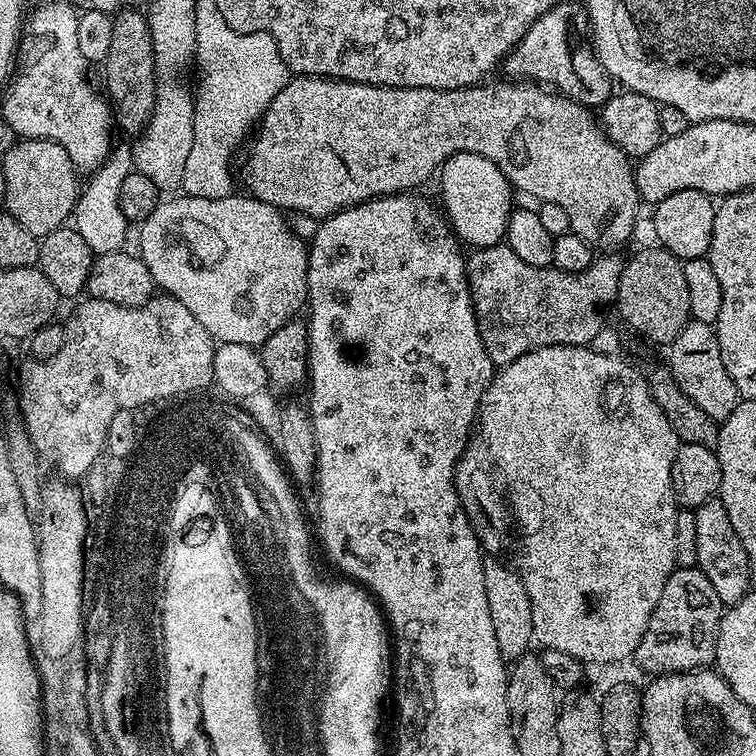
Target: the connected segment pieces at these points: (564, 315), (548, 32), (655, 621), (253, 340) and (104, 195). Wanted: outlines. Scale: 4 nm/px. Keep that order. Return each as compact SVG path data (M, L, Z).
M501 242L490 246L489 248L478 248L469 251L466 256L466 263L468 265L468 289L472 295L472 305L474 306L474 314L478 322L478 334L482 334L482 346L486 346L486 354L490 354L493 365L503 366L514 362L518 358L522 358L522 354L526 354L535 348L542 346L578 346L579 344L588 346L591 345L592 339L598 334L602 327L600 321L600 311L604 307L611 305L618 294L618 282L620 275L624 269L624 260L621 257L616 257L616 254L600 254L593 259L592 265L584 272L563 272L558 267L550 268L535 268L526 262L522 262L522 258L518 258L518 254L514 254L514 250L509 248L507 243Z
M561 2L542 14L526 30L512 51L504 57L502 68L516 82L535 82L545 85L561 96L583 104L589 110L599 109L614 92L614 81L605 68L596 61L588 31L588 13L583 3Z
M677 567L662 586L662 598L650 614L650 622L634 653L634 661L649 677L665 676L671 672L694 672L707 669L716 662L716 639L720 629L722 605L710 578L695 568Z
M180 194L177 200L165 199L161 202L154 210L154 214L150 214L150 218L146 218L139 225L140 249L138 249L138 255L150 270L153 285L161 293L173 296L178 302L182 302L182 306L186 306L186 310L190 310L190 314L194 314L194 318L198 318L198 322L202 322L202 326L206 326L206 330L212 335L213 340L219 343L260 346L270 338L270 334L274 334L282 325L293 319L297 315L296 311L299 308L301 311L305 307L308 298L308 244L300 241L300 236L294 229L288 228L284 216L285 213L281 209L261 200L255 200L253 196L247 194L233 194L226 198L214 198L213 200Z
M115 145L107 158L87 177L87 184L79 191L76 208L72 215L74 227L78 230L86 244L90 246L93 255L114 253L125 247L125 240L130 228L130 222L122 214L119 205L119 187L123 179L132 172L132 150L129 145Z

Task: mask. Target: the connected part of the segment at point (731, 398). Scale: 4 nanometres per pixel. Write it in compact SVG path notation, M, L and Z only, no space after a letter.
M689 319L688 325L673 338L667 352L666 363L674 374L674 382L682 386L682 394L686 394L690 402L702 406L704 413L710 414L712 420L722 422L730 418L742 397L730 374L726 374L726 366L722 366L722 350L718 350L715 327Z

